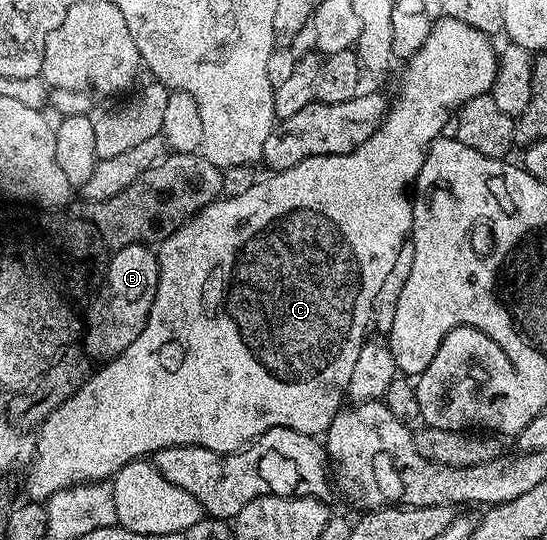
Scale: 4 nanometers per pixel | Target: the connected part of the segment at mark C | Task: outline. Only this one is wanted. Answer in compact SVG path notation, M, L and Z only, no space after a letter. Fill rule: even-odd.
M440 16L431 26L431 34L425 41L425 47L421 47L421 51L417 51L417 55L413 55L402 66L399 98L390 102L386 118L377 127L377 131L373 131L371 138L361 143L361 147L345 155L310 157L283 173L272 172L267 175L271 177L264 176L253 187L249 187L249 191L223 197L212 205L207 205L195 217L190 217L181 228L173 231L173 235L166 237L157 249L157 295L153 299L153 307L141 335L137 335L137 339L133 339L133 343L129 343L129 347L125 347L121 355L110 358L104 364L107 365L104 369L96 368L87 382L38 426L35 458L27 469L26 496L30 500L43 503L62 489L86 482L106 482L114 478L115 473L129 462L150 458L165 447L196 445L218 453L235 453L273 427L289 427L293 431L312 435L326 434L331 420L338 415L344 404L349 379L353 375L354 365L357 364L357 355L361 355L361 347L368 336L366 333L367 329L369 333L369 326L372 324L373 299L377 299L381 282L385 275L389 275L401 247L408 244L413 223L412 194L409 190L421 171L421 163L425 163L425 155L431 150L431 144L446 130L443 129L446 125L448 128L460 107L469 99L491 91L491 84L495 81L499 67L497 49L496 46L491 46L491 41L488 34L477 31L477 27L469 27L469 23Z

